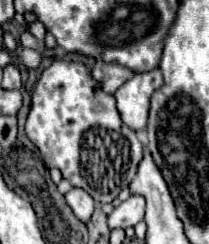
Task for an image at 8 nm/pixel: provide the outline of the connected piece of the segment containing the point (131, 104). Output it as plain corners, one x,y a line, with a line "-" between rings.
150,70
134,74
128,82
124,82
116,90
116,110
122,118
122,122
132,130
144,130
148,122
148,106
150,96
154,90
158,90
164,84
162,72

